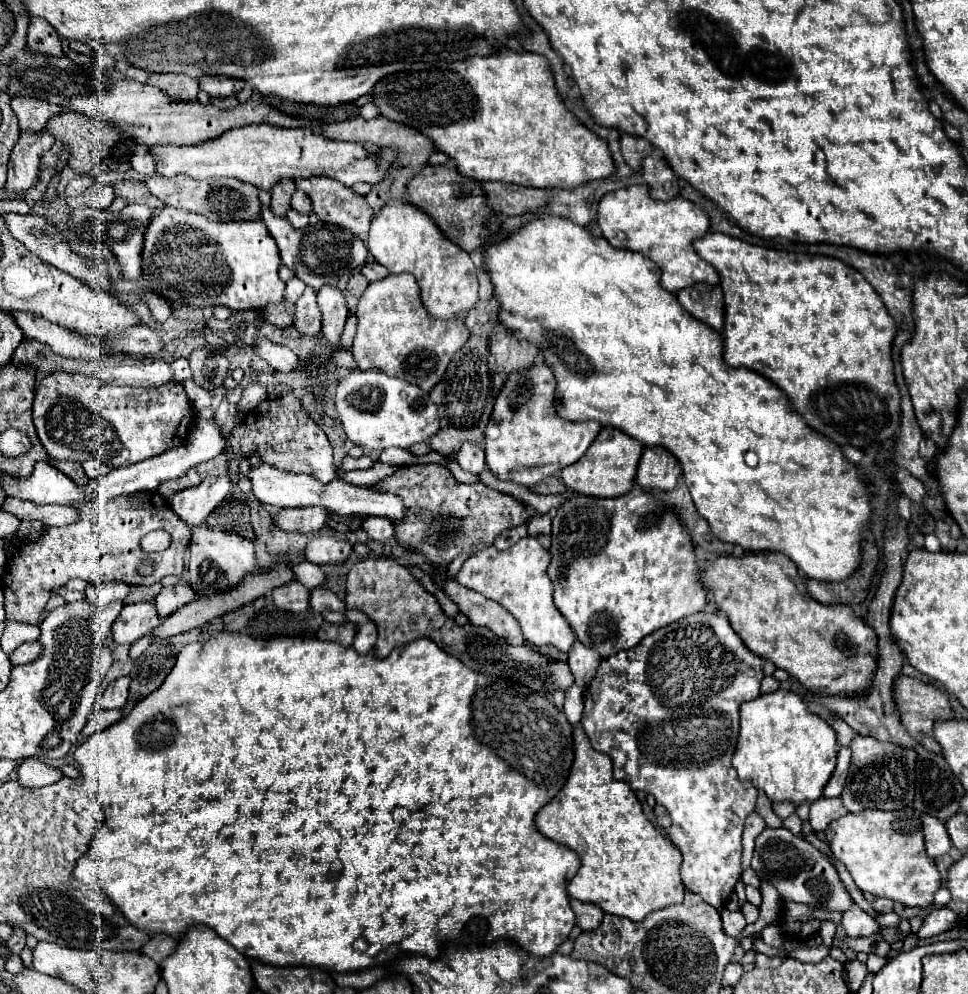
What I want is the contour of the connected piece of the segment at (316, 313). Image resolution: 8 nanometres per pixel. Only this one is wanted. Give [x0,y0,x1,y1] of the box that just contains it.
[294,286,322,334]

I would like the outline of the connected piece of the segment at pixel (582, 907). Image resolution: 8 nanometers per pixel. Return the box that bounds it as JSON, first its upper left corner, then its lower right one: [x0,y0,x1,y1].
[570,898,604,930]

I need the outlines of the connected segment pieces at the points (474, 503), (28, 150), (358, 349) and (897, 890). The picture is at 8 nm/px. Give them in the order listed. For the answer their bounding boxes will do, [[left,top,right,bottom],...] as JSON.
[[376,464,528,566],[6,130,54,194],[352,274,470,392],[826,810,942,908]]

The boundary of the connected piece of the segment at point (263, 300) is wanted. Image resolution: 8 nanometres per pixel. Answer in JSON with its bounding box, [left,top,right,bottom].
[142,206,286,310]

